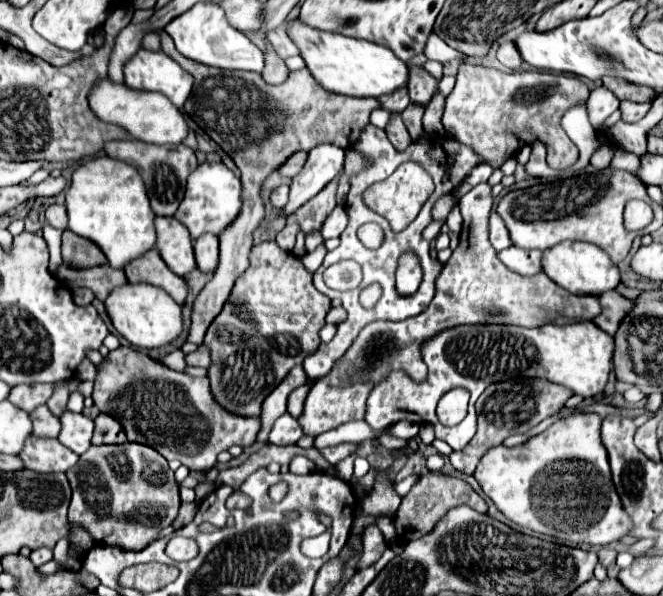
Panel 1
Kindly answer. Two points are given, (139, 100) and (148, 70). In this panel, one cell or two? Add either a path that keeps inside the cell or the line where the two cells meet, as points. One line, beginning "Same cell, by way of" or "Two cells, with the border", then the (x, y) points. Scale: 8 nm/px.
Two cells, with the border (124, 83), (130, 89), (135, 89), (136, 91), (161, 93), (168, 97), (178, 109), (182, 109)

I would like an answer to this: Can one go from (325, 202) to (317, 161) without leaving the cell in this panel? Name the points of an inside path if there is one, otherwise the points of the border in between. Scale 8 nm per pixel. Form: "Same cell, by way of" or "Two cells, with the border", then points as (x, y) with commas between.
Two cells, with the border (306, 203), (312, 197), (320, 194), (320, 191), (323, 191), (324, 187), (327, 187), (328, 183), (332, 182), (332, 179), (339, 176)

